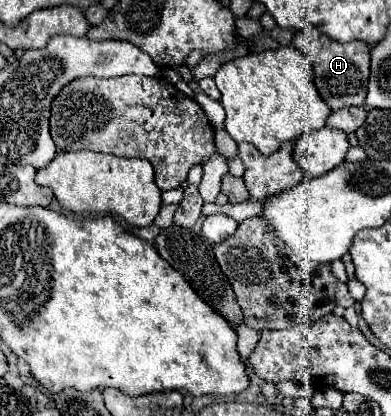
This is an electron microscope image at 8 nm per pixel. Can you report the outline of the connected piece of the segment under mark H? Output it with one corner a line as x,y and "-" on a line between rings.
315,26
299,30
291,40
295,48
299,48
305,58
311,62
313,68
313,82
321,94
321,98
329,104
331,110
349,108
349,106
363,106
367,94
367,78
369,78
369,46
361,40
351,42
337,42
327,34
319,32

